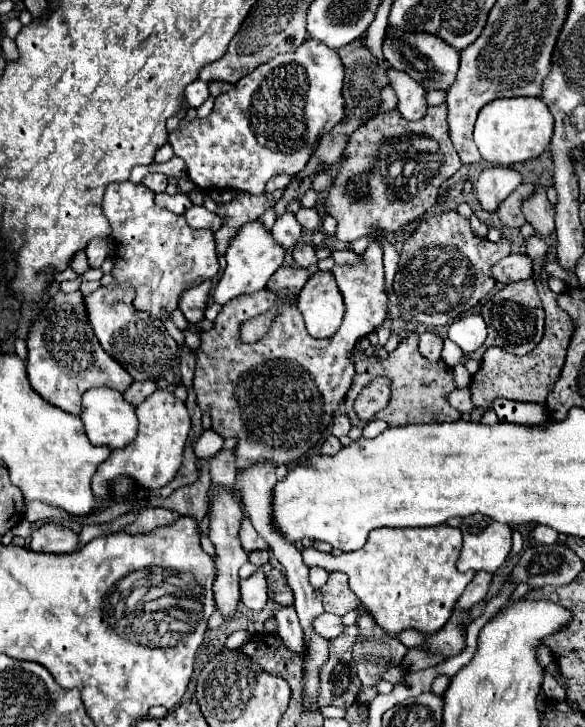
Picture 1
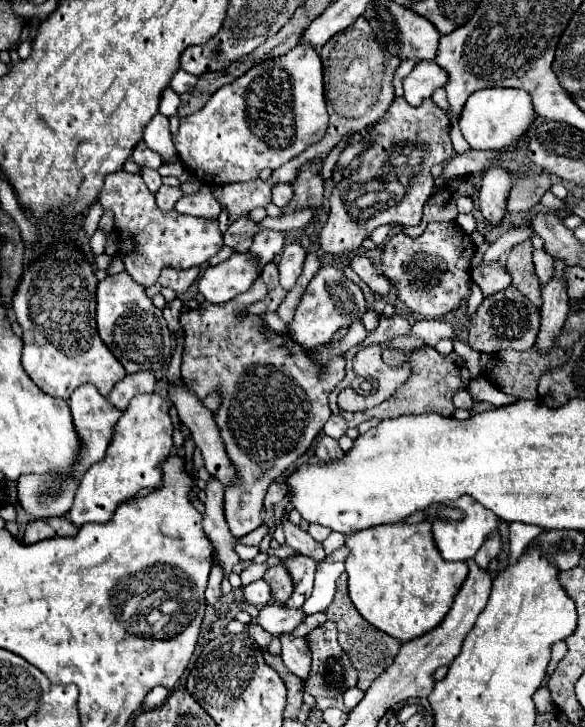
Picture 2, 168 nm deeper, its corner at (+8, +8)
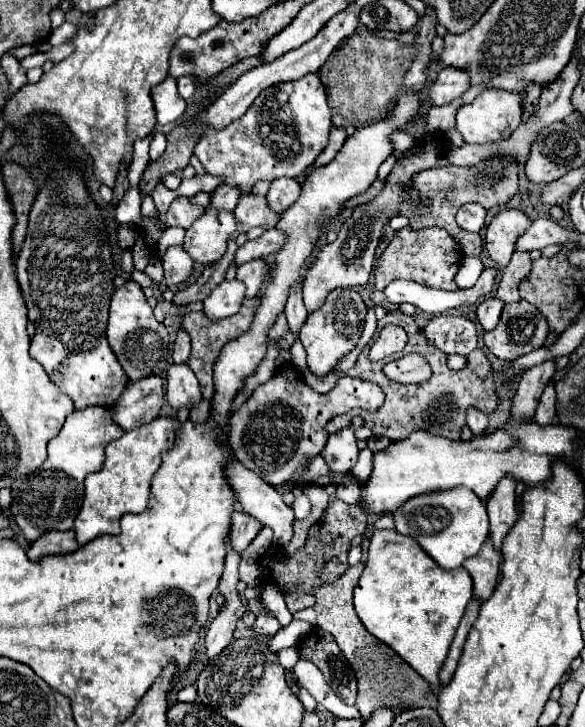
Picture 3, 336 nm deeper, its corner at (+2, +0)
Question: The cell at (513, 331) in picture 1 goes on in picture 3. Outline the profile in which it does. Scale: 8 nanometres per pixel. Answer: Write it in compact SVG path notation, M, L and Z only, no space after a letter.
M520 300L520 302L514 302L514 304L506 304L504 310L502 310L502 318L496 326L496 330L490 330L484 334L484 344L486 348L500 360L508 360L508 362L514 362L516 358L532 352L532 350L538 350L544 346L544 340L548 336L548 324L546 324L546 318L538 312L536 306L532 306L530 302L526 300Z

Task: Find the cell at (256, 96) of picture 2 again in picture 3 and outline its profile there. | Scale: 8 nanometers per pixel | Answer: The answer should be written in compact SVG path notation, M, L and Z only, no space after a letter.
M308 74L296 82L270 86L252 102L242 118L220 132L208 130L196 144L194 156L208 174L224 176L226 184L250 192L258 180L272 182L282 176L302 176L326 148L330 126L332 120L324 86L318 74Z

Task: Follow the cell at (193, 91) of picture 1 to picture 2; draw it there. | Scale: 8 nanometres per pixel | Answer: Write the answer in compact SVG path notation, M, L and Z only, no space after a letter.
M178 70L170 82L170 88L176 94L184 94L184 92L190 92L196 86L196 82L198 82L198 78L194 74L188 74L186 70Z

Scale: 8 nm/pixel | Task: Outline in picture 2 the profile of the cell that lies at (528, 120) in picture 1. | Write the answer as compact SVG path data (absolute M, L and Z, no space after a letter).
M486 88L474 92L460 116L460 130L466 142L474 150L504 150L516 146L528 132L536 120L532 98L526 90L516 88Z

